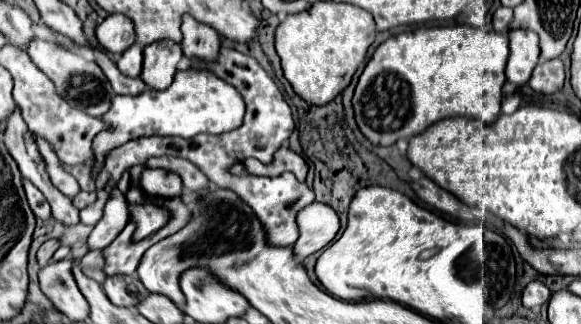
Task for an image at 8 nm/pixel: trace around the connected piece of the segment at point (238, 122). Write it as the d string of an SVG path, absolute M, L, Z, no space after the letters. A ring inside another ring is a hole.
M184 70L176 72L174 82L168 90L144 90L140 96L114 96L112 108L104 114L104 122L110 130L98 134L94 138L94 154L96 166L94 176L100 172L108 150L122 146L130 138L142 136L178 136L178 138L194 138L198 134L224 134L242 126L244 118L244 102L238 90L224 80L220 80L210 70Z

